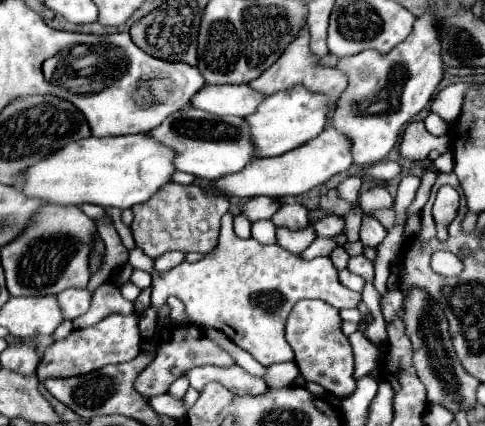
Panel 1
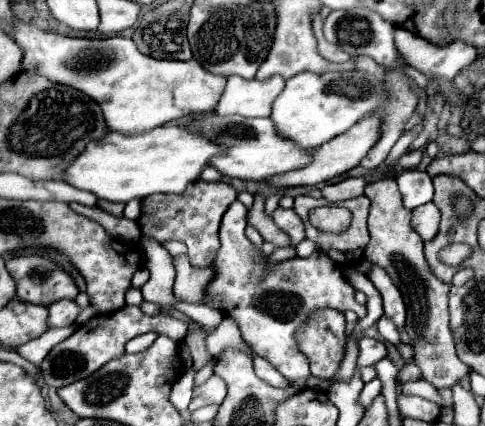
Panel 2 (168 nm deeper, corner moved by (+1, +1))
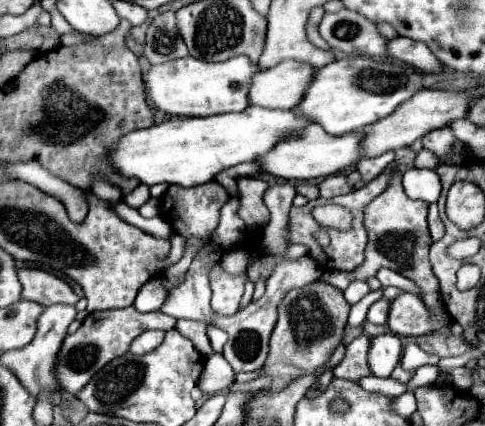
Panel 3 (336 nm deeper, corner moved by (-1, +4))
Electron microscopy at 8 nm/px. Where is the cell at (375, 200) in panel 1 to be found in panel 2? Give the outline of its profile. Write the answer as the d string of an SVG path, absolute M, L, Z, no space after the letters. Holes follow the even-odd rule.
M384 177L382 181L368 183L364 195L372 201L368 215L370 243L364 251L364 257L374 265L382 267L404 295L408 307L406 333L410 335L410 339L414 339L412 347L424 379L436 389L452 387L468 375L468 367L458 359L454 339L448 327L448 285L444 285L432 275L424 259L424 243L410 223L412 211L402 207L402 195L398 191L396 179Z

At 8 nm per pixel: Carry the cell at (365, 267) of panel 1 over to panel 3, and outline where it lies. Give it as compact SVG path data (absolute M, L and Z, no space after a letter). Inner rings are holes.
M402 292L390 302L388 326L398 336L424 336L442 324L448 324L448 314L438 310L434 316L416 294Z

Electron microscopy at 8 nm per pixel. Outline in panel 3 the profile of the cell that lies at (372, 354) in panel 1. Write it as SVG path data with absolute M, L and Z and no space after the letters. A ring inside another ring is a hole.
M380 334L370 340L368 364L374 376L388 378L402 354L402 342L396 334Z

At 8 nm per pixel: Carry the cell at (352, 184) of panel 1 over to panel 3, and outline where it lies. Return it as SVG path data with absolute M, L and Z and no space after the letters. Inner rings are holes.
M344 174L328 176L320 182L320 196L326 198L326 200L340 196L340 194L350 194L352 190L354 190L354 186L348 182L348 178Z

